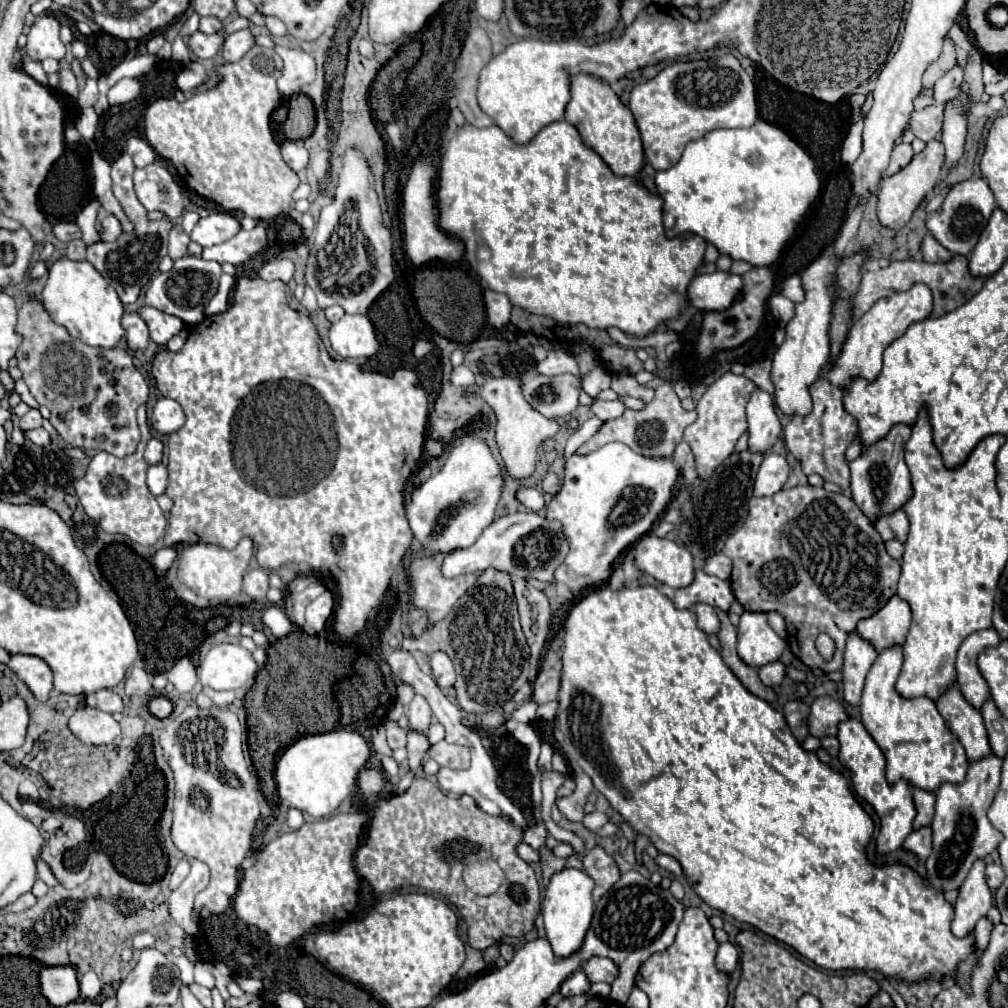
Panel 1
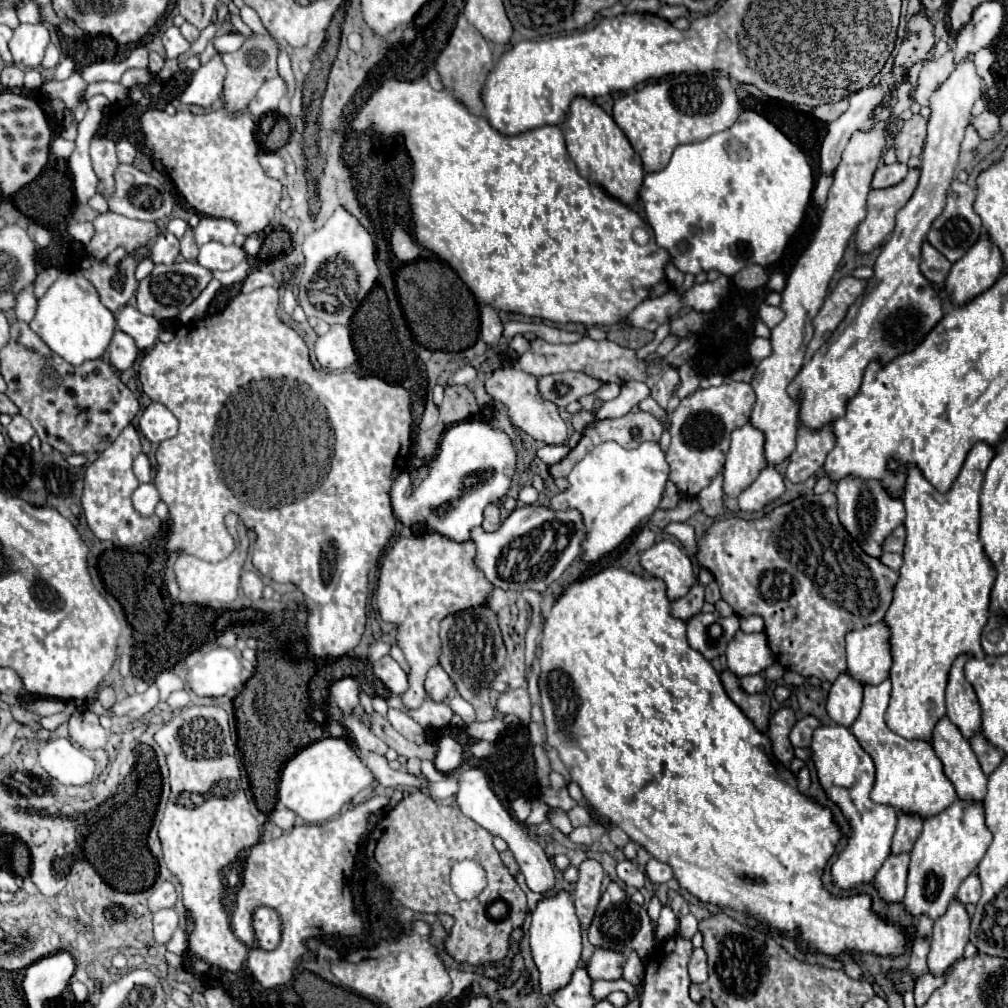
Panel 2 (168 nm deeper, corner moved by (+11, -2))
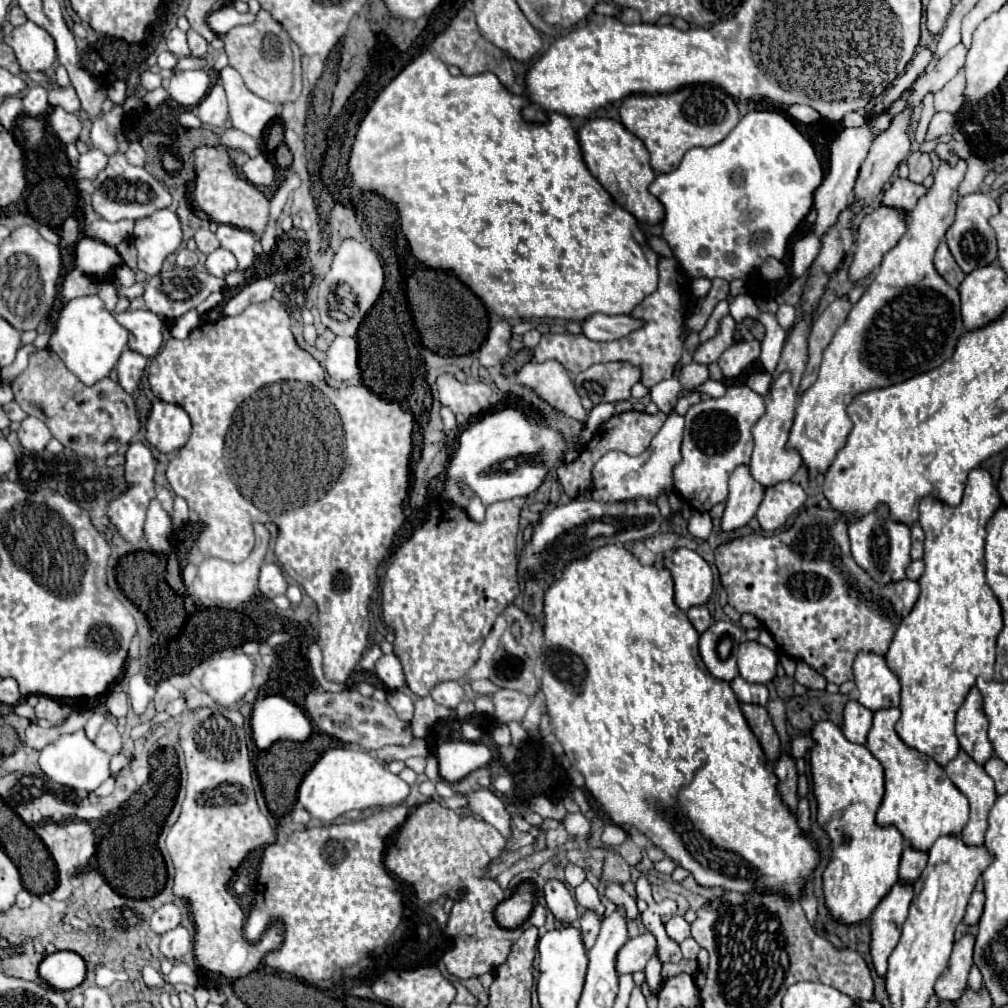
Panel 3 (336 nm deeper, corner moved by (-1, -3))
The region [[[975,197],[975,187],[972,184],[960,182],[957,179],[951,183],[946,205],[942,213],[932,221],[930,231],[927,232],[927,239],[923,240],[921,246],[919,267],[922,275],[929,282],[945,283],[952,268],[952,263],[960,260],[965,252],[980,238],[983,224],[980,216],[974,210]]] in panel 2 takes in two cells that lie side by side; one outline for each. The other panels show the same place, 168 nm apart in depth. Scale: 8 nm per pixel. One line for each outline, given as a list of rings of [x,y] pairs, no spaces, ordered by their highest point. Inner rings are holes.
[[[955,179],[951,183],[950,193],[947,195],[942,213],[932,221],[930,231],[927,232],[930,245],[941,252],[950,263],[960,260],[965,252],[978,241],[983,231],[982,220],[974,210],[975,197],[975,187],[972,184]]]
[[[927,239],[923,240],[921,246],[920,270],[922,275],[931,283],[945,283],[946,277],[950,273],[952,263],[950,263],[941,252],[933,248]]]

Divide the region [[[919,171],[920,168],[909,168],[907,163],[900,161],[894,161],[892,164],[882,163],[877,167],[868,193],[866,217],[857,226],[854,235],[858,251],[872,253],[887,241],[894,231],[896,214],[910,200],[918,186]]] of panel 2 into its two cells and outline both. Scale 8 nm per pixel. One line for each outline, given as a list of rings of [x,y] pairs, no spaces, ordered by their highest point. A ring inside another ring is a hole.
[[[894,161],[892,164],[882,163],[874,172],[871,189],[894,187],[894,184],[901,183],[909,170],[907,163]]]
[[[909,168],[905,179],[894,187],[871,189],[868,193],[866,217],[857,226],[854,239],[857,250],[872,253],[890,237],[895,218],[914,194],[919,182],[920,168]]]

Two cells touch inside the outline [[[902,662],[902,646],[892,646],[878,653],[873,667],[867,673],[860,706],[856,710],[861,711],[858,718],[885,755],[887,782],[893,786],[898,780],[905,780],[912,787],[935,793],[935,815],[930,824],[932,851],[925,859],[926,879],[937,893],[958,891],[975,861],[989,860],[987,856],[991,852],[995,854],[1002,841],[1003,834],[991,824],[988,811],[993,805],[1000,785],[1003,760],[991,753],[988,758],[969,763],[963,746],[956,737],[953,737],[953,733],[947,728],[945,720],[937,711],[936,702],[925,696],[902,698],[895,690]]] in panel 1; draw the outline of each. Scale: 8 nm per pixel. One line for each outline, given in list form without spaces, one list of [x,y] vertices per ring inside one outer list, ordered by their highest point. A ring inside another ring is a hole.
[[[892,646],[878,653],[867,673],[860,706],[856,709],[861,711],[858,718],[865,730],[885,755],[887,782],[893,786],[898,780],[905,780],[910,786],[927,792],[937,791],[947,783],[961,784],[970,763],[963,746],[937,711],[936,702],[925,696],[902,698],[895,690],[902,662],[902,646]]]
[[[991,753],[988,758],[969,764],[965,781],[961,784],[943,784],[937,791],[934,791],[936,799],[935,815],[930,824],[932,830],[932,851],[925,859],[925,868],[927,868],[926,879],[929,881],[931,888],[937,891],[937,893],[960,890],[975,861],[979,859],[989,860],[987,856],[991,852],[993,854],[997,852],[1003,834],[991,824],[988,818],[988,811],[990,806],[993,805],[993,800],[1000,785],[1002,763],[1002,758],[998,758],[998,756],[994,756]]]

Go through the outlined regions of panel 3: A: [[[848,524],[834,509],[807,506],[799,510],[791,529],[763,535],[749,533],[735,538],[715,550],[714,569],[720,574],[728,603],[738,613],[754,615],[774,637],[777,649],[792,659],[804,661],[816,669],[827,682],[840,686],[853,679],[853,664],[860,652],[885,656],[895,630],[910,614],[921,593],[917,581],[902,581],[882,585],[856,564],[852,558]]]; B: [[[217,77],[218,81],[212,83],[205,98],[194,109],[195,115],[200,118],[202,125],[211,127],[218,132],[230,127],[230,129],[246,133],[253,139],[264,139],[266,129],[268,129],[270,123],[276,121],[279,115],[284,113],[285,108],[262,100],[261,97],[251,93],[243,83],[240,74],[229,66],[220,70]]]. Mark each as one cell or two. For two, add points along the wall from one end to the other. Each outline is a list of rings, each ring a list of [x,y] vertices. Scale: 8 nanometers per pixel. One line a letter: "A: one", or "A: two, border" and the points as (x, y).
A: one
B: two, border (218, 81), (225, 93), (229, 126)

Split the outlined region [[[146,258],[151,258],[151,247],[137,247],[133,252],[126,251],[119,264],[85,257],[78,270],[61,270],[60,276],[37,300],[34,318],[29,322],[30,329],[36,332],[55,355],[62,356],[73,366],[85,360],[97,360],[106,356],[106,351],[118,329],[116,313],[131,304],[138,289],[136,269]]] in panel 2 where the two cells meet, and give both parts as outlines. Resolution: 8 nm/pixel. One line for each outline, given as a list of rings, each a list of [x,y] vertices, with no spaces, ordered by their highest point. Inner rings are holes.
[[[150,245],[137,247],[133,252],[126,251],[119,264],[86,256],[78,270],[94,285],[102,304],[116,314],[134,300],[139,284],[136,269],[146,258],[151,258]]]
[[[61,270],[46,294],[37,300],[36,314],[29,326],[55,355],[62,356],[73,366],[85,360],[104,358],[114,331],[118,329],[116,314],[102,304],[94,285],[79,270]]]

